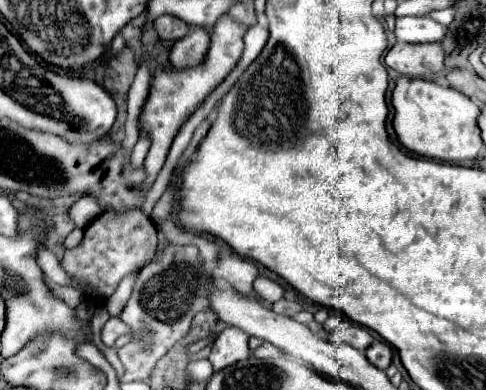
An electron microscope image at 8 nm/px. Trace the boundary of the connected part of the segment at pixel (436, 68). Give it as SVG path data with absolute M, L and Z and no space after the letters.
M396 43L384 63L410 77L428 77L444 71L444 49L440 43Z

